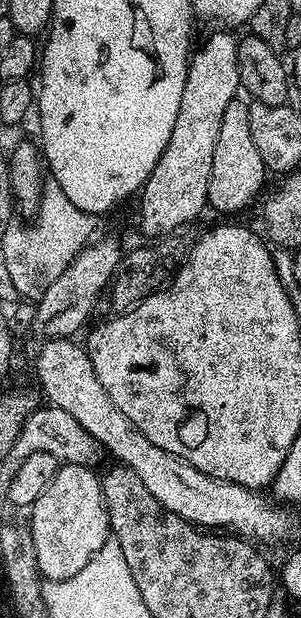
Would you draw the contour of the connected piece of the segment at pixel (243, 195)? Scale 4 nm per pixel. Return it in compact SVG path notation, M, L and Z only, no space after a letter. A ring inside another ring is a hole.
M236 100L225 108L225 116L221 119L221 132L217 136L217 149L213 152L213 172L209 172L209 192L207 206L220 210L223 214L235 214L243 210L263 190L263 177L269 174L267 166L261 160L261 152L257 152L257 144L253 144L253 132L249 129L248 103Z

